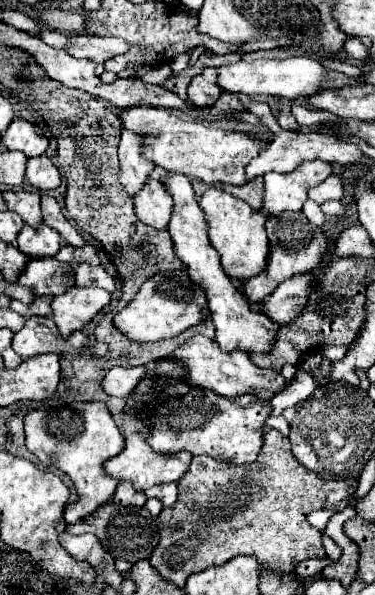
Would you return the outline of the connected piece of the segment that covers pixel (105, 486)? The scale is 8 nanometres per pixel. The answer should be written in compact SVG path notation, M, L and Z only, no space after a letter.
M71 403L67 405L65 417L57 417L45 411L29 411L25 415L25 439L27 449L37 455L43 465L61 469L75 483L77 501L67 505L65 509L67 523L79 521L81 517L85 517L85 513L93 513L97 505L103 505L113 497L119 479L107 475L103 463L121 453L121 449L125 447L125 439L119 433L105 403Z

